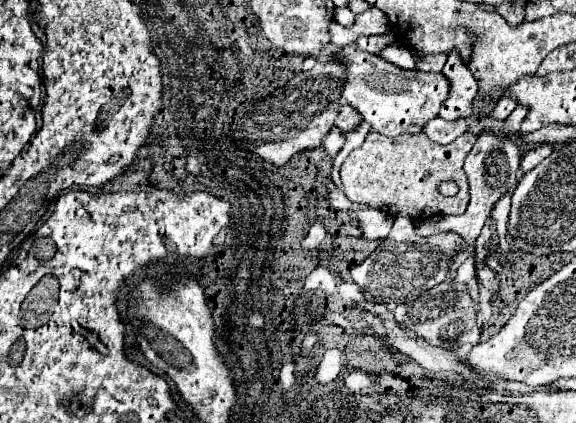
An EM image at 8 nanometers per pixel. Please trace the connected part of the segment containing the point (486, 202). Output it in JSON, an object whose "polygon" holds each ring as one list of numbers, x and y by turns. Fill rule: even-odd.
{"polygon":[[481,133,475,147,471,149,471,153,467,155,465,159,465,173,467,173,467,179,469,179,469,205,467,205,467,211,463,215,455,215,455,217,443,217,439,221,435,219,427,219,427,221,421,221,417,223,417,233,419,235,433,235,433,233,439,233,439,231,455,231,459,233,465,241,467,241,468,248,461,249,459,253,453,259,450,267,450,278,454,279,456,276,456,270,458,267,468,259,474,252,475,241,481,233,491,209,495,207,495,203,505,195,509,193,515,185,517,185,517,171,519,171,519,163,521,163,521,171,523,173,529,173,533,167,537,167,547,155,551,155,551,147,549,145,541,145,537,149,531,149,523,161,521,161,521,153,519,153,519,147,503,137,503,135,495,135,495,133]]}

